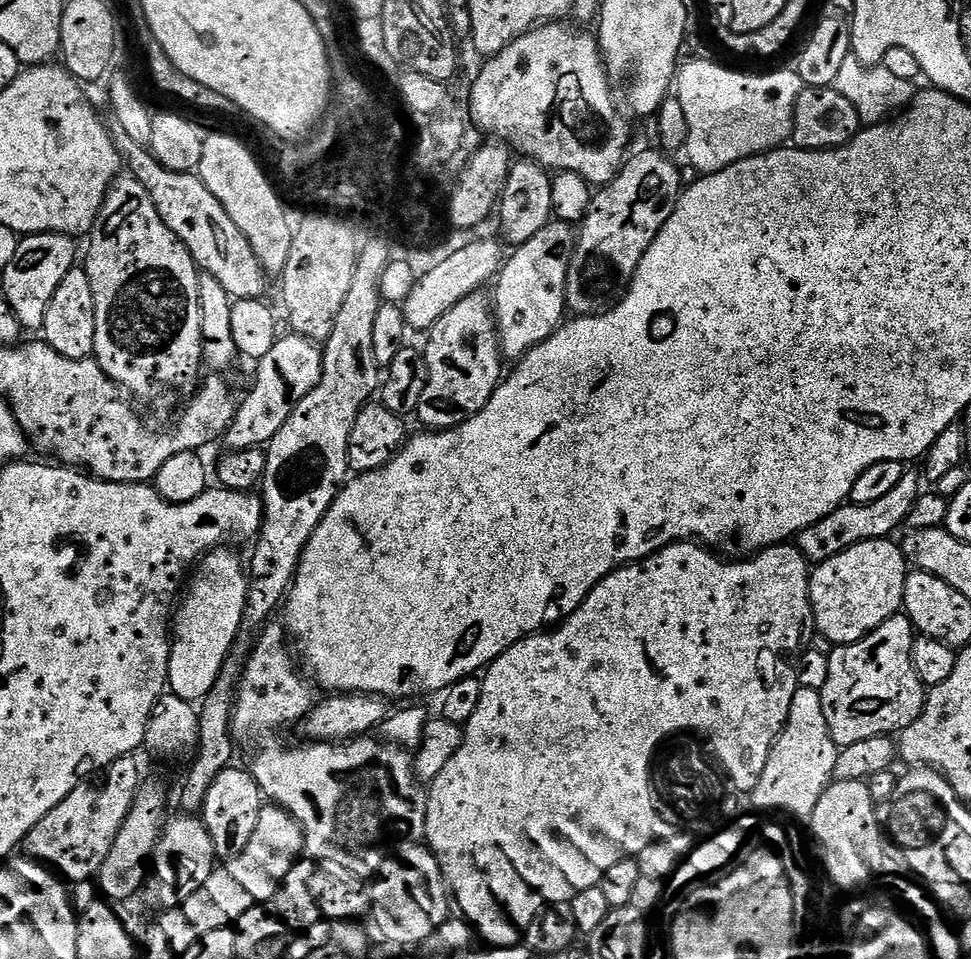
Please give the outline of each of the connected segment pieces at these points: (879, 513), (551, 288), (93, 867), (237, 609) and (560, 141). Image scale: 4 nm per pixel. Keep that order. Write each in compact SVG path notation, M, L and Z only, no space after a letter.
M912 470L905 471L902 482L898 482L898 486L890 490L890 494L878 498L878 502L841 504L838 510L826 514L826 518L818 518L814 526L806 526L806 530L802 530L800 535L795 537L796 547L806 557L809 565L815 566L834 558L834 554L842 554L842 550L850 550L850 546L858 546L858 542L889 539L895 528L905 527L910 510L914 510L914 502L922 491L921 477L917 473L916 476Z
M553 219L534 238L517 247L505 259L498 275L495 277L496 292L494 291L494 315L496 328L499 332L500 351L505 361L519 362L529 350L538 346L546 338L555 334L566 316L564 302L564 287L568 281L568 266L570 249L574 244L574 232L563 220Z
M135 755L118 758L102 774L70 790L70 794L66 794L66 798L62 798L62 802L58 802L58 806L54 806L54 810L28 832L23 843L27 855L73 885L91 876L92 879L99 877L102 862L106 862L106 854L110 854L110 846L114 844L126 814L132 809L142 783L140 764L136 759Z
M228 546L211 549L197 563L172 616L168 663L171 693L193 703L203 701L213 688L241 628L248 601L248 581L243 559Z
M544 22L532 29L531 32L522 34L506 50L502 50L496 56L485 59L484 69L476 76L476 81L472 84L472 97L468 100L468 108L472 111L472 120L484 132L489 132L488 136L497 141L503 141L513 153L518 154L525 160L530 160L553 173L573 172L582 178L586 178L593 186L607 186L611 184L613 178L620 173L624 167L624 161L629 155L628 143L632 140L632 128L624 121L625 113L618 107L617 97L614 95L614 85L608 78L608 72L604 68L604 57L600 55L600 45L597 37L588 32L579 32L579 27L567 28L564 22Z

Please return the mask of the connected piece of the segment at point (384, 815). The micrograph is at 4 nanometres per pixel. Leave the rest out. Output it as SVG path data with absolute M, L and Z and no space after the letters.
M280 622L269 623L261 631L252 655L244 665L240 686L236 689L232 735L236 738L245 736L256 743L256 753L250 765L252 776L258 782L261 793L271 803L286 809L298 826L302 826L304 851L311 859L339 862L341 866L346 866L346 870L350 870L350 874L361 878L375 877L397 846L424 840L427 787L416 777L413 757L405 749L399 744L381 742L372 734L343 742L303 742L297 748L291 748L278 737L272 736L279 728L294 723L296 719L297 723L307 716L318 700L317 689L311 679L298 667L294 656L292 661L291 654L280 645L280 639L285 639L285 636L285 625Z

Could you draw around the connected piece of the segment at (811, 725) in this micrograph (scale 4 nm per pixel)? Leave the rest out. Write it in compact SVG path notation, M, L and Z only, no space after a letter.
M797 687L794 702L790 702L790 714L784 723L780 736L772 743L772 749L766 762L766 770L762 770L762 778L758 786L750 794L750 800L756 808L781 808L784 812L793 812L796 816L811 817L814 806L818 806L818 798L832 783L832 771L838 749L830 734L830 726L826 726L826 714L822 714L822 698L819 687Z

